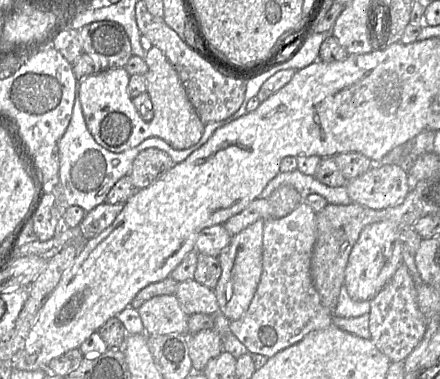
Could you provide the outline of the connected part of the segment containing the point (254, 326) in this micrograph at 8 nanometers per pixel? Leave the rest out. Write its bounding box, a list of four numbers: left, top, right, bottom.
[230,201,333,358]

